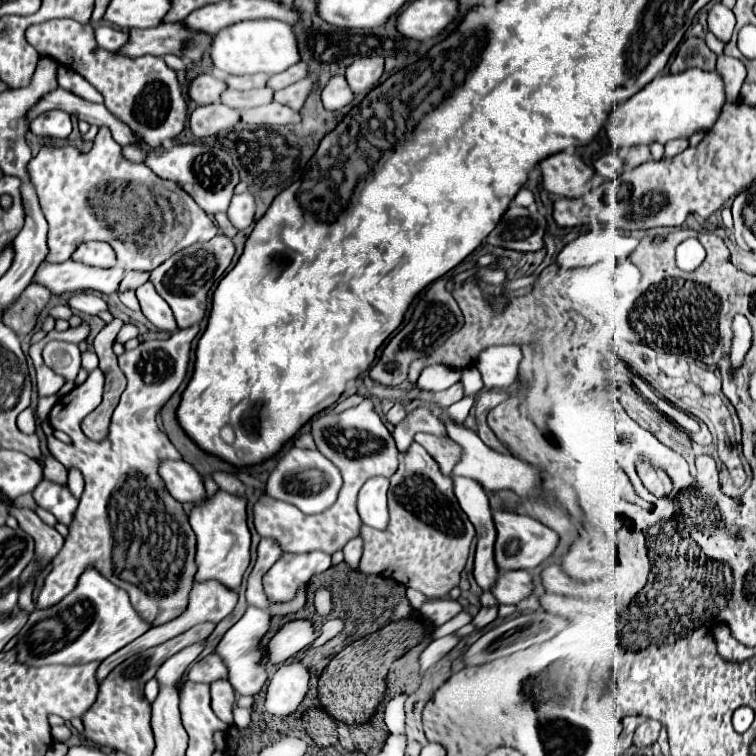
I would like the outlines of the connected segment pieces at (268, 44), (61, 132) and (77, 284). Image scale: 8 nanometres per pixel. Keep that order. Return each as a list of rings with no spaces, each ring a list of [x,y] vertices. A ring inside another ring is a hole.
[[[258,18],[236,22],[214,34],[210,42],[210,60],[222,74],[278,74],[298,60],[298,46],[288,22],[274,18]]]
[[[48,110],[34,120],[34,134],[44,138],[60,138],[66,140],[72,132],[72,120],[68,112],[62,110]]]
[[[66,260],[66,262],[42,262],[32,278],[32,282],[46,286],[52,294],[64,294],[74,290],[98,290],[102,294],[118,292],[122,280],[122,270],[98,270],[86,264]]]

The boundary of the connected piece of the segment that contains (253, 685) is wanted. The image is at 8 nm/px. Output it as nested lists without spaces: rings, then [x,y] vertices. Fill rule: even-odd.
[[[248,606],[246,614],[224,634],[224,638],[220,640],[220,644],[216,648],[216,654],[222,656],[222,660],[226,662],[228,670],[230,670],[228,676],[238,694],[248,694],[248,696],[258,694],[268,678],[266,668],[260,664],[262,650],[258,646],[262,636],[268,632],[268,628],[270,628],[270,614],[266,614],[264,610],[260,610],[256,606]]]

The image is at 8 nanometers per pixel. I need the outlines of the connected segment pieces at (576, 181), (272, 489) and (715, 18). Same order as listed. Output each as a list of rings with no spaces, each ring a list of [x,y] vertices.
[[[558,152],[540,162],[542,186],[562,198],[580,198],[590,190],[594,170],[574,152]]]
[[[292,446],[284,456],[280,456],[266,486],[270,498],[290,502],[306,514],[320,514],[336,502],[338,492],[342,488],[342,476],[338,468],[318,450],[300,450]]]
[[[716,4],[710,14],[708,14],[708,30],[722,42],[730,42],[732,38],[732,30],[734,30],[736,18],[732,14],[732,10],[728,10],[722,4]]]

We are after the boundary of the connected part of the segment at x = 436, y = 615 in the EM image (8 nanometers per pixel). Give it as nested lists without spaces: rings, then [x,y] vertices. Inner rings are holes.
[[[436,598],[436,600],[426,600],[420,608],[420,614],[430,618],[436,626],[448,622],[450,618],[454,618],[458,612],[462,612],[460,602],[452,600],[452,598]]]

